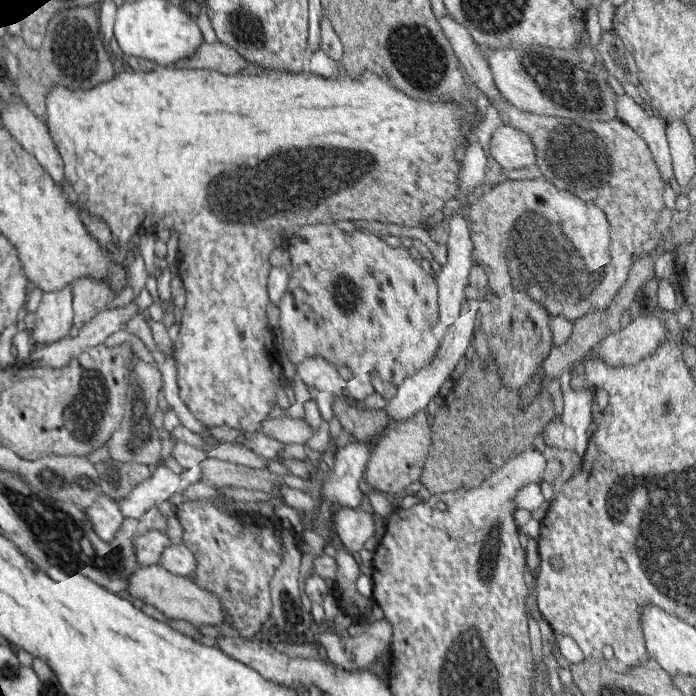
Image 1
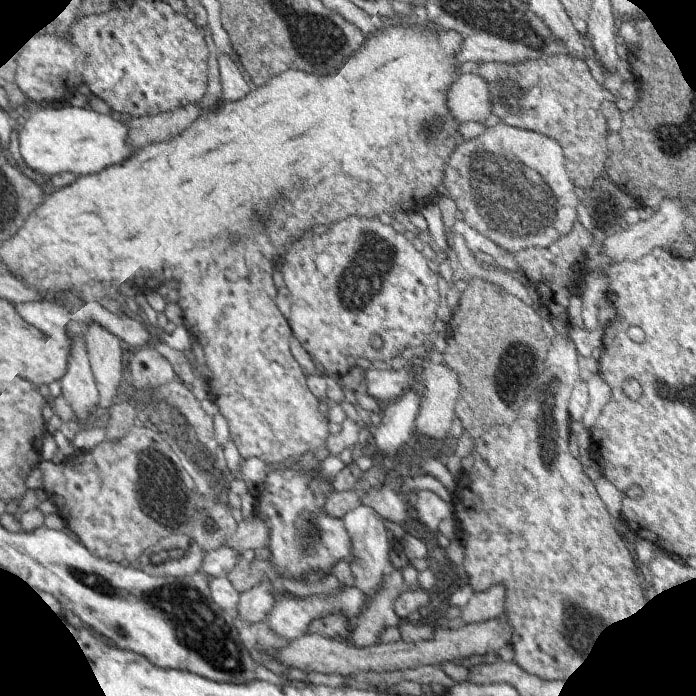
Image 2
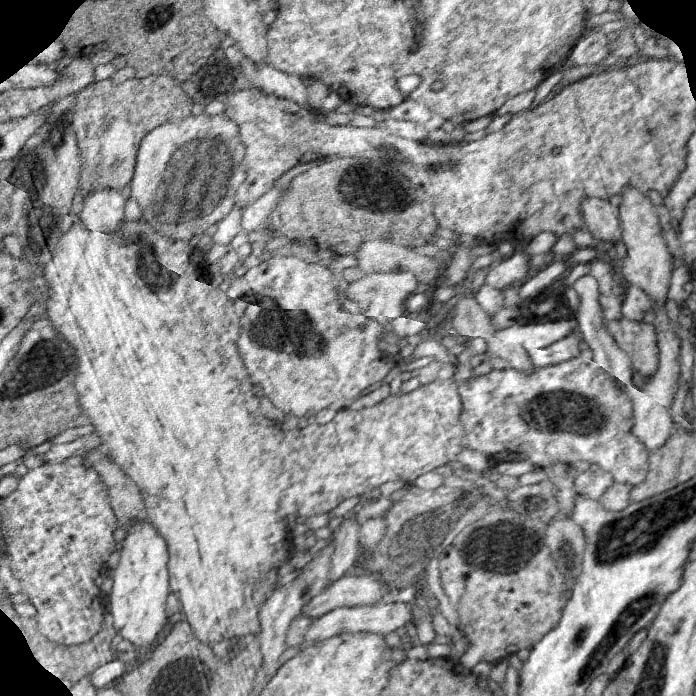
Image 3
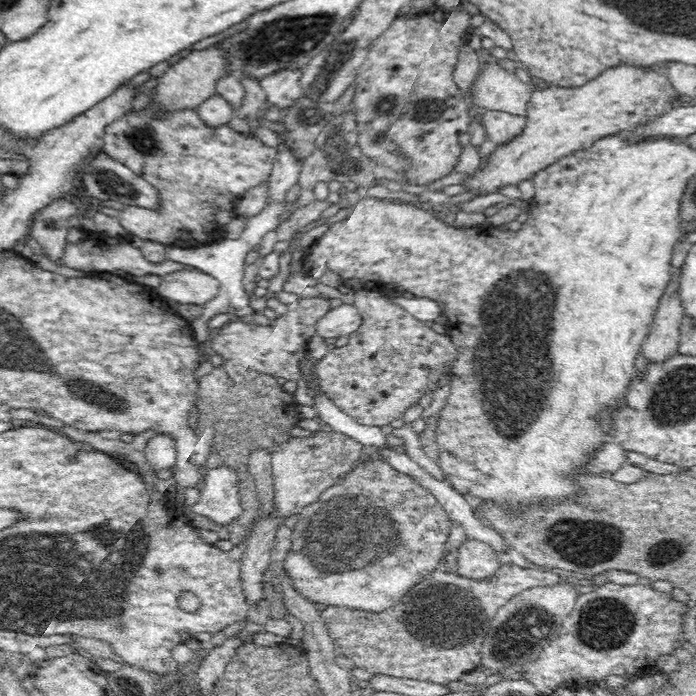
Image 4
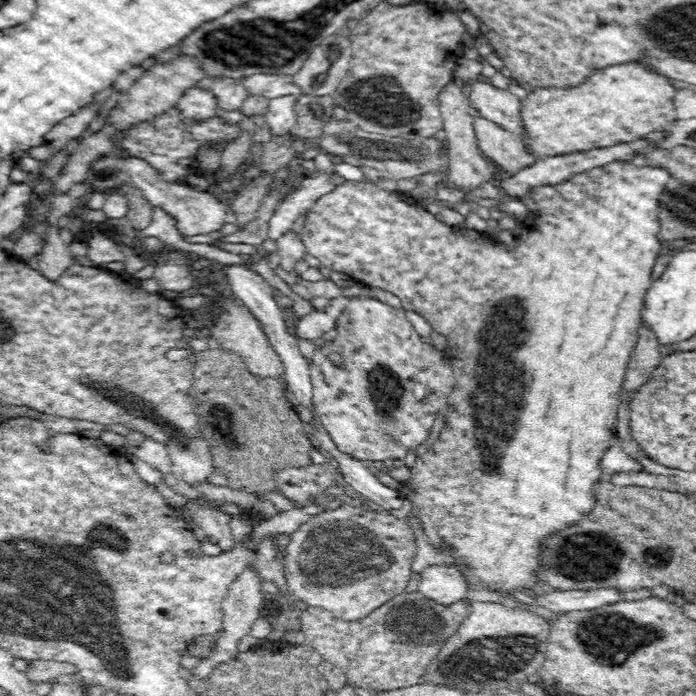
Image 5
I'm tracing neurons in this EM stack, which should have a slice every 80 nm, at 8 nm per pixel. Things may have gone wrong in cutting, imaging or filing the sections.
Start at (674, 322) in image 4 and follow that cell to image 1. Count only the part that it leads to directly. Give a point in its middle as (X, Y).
(221, 57)

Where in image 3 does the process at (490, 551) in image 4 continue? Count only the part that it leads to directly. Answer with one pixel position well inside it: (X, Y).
(103, 210)

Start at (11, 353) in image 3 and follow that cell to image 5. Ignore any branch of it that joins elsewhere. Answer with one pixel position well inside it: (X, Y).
(561, 601)

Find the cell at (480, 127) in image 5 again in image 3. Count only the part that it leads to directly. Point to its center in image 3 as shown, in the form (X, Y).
(343, 591)

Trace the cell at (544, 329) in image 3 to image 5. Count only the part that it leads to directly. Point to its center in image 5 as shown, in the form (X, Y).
(197, 216)

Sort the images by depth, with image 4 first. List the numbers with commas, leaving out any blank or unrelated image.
4, 1, 5, 2, 3

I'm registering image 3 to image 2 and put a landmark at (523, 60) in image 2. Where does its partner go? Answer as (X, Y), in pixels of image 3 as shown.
(68, 167)

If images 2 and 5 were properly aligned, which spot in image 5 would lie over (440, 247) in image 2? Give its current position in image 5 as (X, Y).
(354, 476)

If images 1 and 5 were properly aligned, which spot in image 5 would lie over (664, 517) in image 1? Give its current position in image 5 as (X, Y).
(78, 577)

